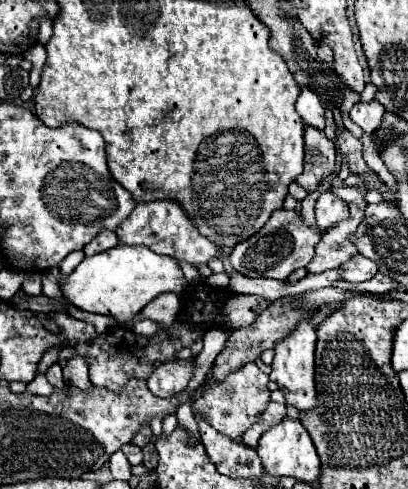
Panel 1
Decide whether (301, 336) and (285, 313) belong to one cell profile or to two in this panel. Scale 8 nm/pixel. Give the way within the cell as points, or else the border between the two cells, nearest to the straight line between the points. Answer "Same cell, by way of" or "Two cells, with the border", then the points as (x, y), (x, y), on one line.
Two cells, with the border (274, 349), (277, 342), (286, 338), (293, 331), (296, 323), (300, 319), (305, 318)

